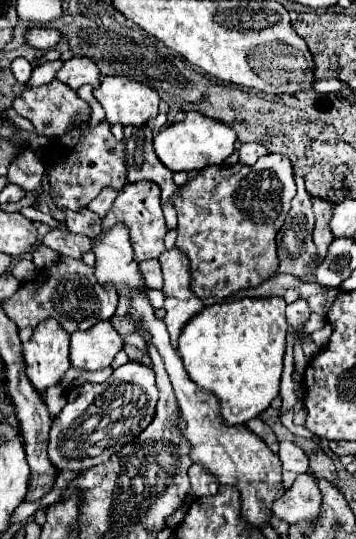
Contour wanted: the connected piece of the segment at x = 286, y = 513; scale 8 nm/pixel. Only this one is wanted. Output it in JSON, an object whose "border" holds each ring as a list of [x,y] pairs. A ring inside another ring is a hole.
{"border":[[[309,473],[299,475],[293,481],[291,489],[287,489],[279,499],[273,501],[273,513],[287,523],[315,519],[319,515],[319,507],[321,507],[321,495],[317,479]]]}

